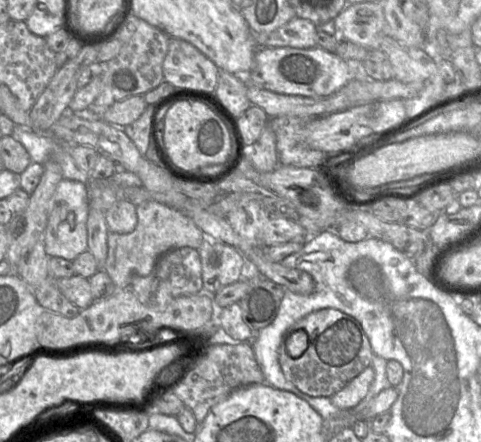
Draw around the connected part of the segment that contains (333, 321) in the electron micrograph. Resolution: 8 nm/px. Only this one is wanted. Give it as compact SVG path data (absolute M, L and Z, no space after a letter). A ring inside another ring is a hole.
M325 308L308 314L293 324L283 335L279 347L279 364L291 384L311 397L330 398L350 381L371 366L374 353L361 324L352 316L338 309ZM305 330L308 335L306 351L296 359L286 352L287 334Z

